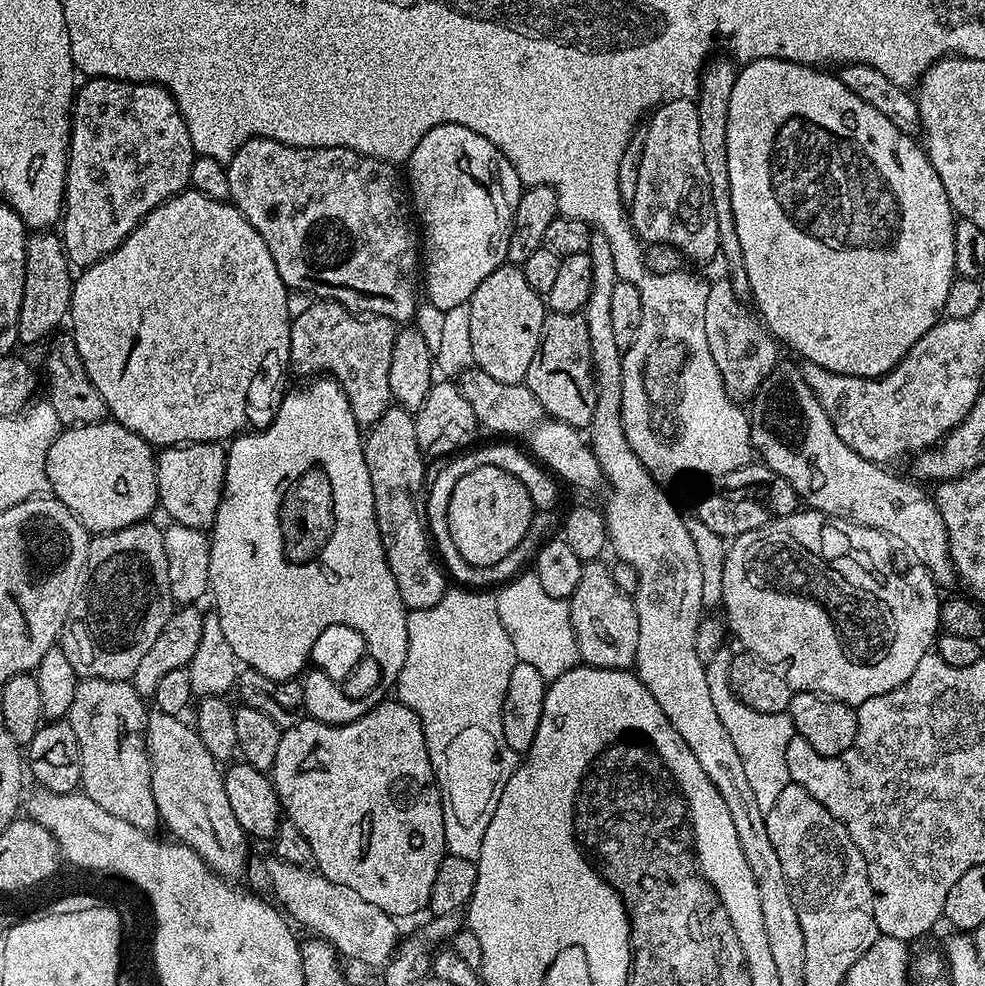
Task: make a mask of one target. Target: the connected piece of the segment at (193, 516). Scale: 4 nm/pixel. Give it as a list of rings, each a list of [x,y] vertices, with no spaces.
[[[220,442],[210,444],[186,444],[168,446],[156,457],[156,477],[158,478],[158,504],[169,517],[169,521],[190,526],[191,528],[211,529],[216,520],[220,500],[224,497],[224,475],[226,474],[226,458],[228,453],[225,445]]]

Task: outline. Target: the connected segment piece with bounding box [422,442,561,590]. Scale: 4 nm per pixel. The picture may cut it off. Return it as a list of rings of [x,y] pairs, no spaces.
[[[512,442],[500,443],[504,444],[488,444],[485,448],[473,447],[471,450],[461,451],[459,454],[453,455],[447,462],[441,463],[444,465],[437,470],[436,477],[433,480],[431,477],[430,483],[426,488],[428,505],[425,503],[422,508],[426,517],[428,535],[434,545],[435,555],[442,561],[447,575],[451,579],[453,576],[456,582],[459,582],[461,585],[471,586],[476,590],[484,590],[489,587],[488,572],[480,572],[480,566],[472,566],[470,562],[466,562],[466,558],[462,558],[458,546],[454,546],[454,538],[450,535],[450,526],[448,525],[448,507],[450,506],[450,494],[454,494],[455,484],[464,475],[471,474],[473,470],[478,470],[478,466],[498,466],[498,470],[506,470],[506,474],[514,474],[514,478],[518,478],[518,482],[522,482],[522,486],[526,486],[532,503],[537,509],[542,511],[553,510],[557,507],[556,503],[560,500],[561,485],[558,483],[557,477],[541,467],[523,447],[520,447],[521,449],[515,448],[512,445],[515,443]]]

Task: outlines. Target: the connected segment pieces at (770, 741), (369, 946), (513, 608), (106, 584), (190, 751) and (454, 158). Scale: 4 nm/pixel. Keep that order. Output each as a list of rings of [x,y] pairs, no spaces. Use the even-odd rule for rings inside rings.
[[[725,646],[714,654],[704,665],[706,682],[710,685],[710,698],[714,698],[714,710],[718,710],[718,719],[726,726],[726,734],[730,734],[730,742],[734,742],[734,750],[738,750],[738,758],[742,758],[742,766],[746,766],[746,778],[750,778],[750,787],[754,789],[754,799],[758,806],[767,813],[782,790],[789,784],[786,770],[786,746],[794,734],[792,718],[787,712],[778,714],[758,714],[758,710],[750,710],[746,702],[742,702],[730,686],[730,662],[734,652]]]
[[[275,858],[269,860],[264,872],[276,895],[275,903],[297,925],[300,923],[302,927],[309,928],[309,933],[319,936],[321,940],[330,941],[341,957],[361,960],[372,968],[377,967],[376,969],[392,959],[398,947],[398,939],[396,940],[397,921],[390,914],[378,910],[378,906],[370,906],[370,902],[366,902],[366,898],[358,898],[354,890],[338,886],[338,882],[330,882],[330,878],[323,876],[319,870],[294,866]]]
[[[532,570],[513,576],[500,589],[501,592],[495,593],[498,618],[502,626],[506,626],[510,642],[514,642],[519,663],[534,666],[534,670],[538,670],[546,682],[557,680],[581,663],[568,609],[569,601],[550,598],[550,594],[542,590],[542,582],[538,582],[535,571]]]
[[[153,522],[131,524],[117,532],[96,534],[89,539],[88,557],[80,588],[70,606],[68,621],[60,633],[58,647],[70,658],[77,677],[86,680],[131,681],[134,670],[158,642],[174,611],[170,578],[166,578],[166,546],[161,525]]]
[[[153,711],[146,720],[146,743],[152,758],[152,793],[156,808],[160,811],[163,827],[173,832],[175,839],[187,848],[195,850],[205,860],[208,867],[225,878],[240,876],[248,864],[248,844],[250,837],[238,826],[238,818],[234,818],[234,810],[230,810],[230,802],[226,798],[224,773],[221,765],[202,746],[202,738],[191,723],[179,716],[171,716],[165,712]]]
[[[439,124],[429,130],[427,134],[420,137],[418,146],[409,154],[406,167],[408,167],[408,176],[406,172],[406,184],[410,189],[410,204],[422,225],[422,292],[428,295],[427,303],[434,308],[440,308],[447,312],[454,306],[462,306],[469,303],[475,288],[494,271],[506,264],[508,259],[508,247],[510,246],[510,234],[512,233],[512,223],[516,207],[520,201],[522,185],[520,175],[516,173],[516,166],[509,160],[500,145],[495,144],[489,137],[478,134],[475,128],[467,128],[461,124]]]

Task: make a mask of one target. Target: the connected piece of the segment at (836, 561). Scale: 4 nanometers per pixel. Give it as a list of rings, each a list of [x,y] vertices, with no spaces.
[[[797,510],[786,518],[778,518],[758,530],[750,530],[746,534],[735,537],[727,545],[722,570],[722,610],[726,615],[726,624],[734,635],[740,639],[739,647],[745,652],[764,661],[776,669],[792,688],[793,692],[815,692],[818,696],[826,696],[830,700],[840,700],[844,704],[859,706],[866,698],[874,698],[878,694],[886,694],[906,682],[914,672],[918,662],[933,651],[940,627],[941,589],[930,573],[919,566],[913,566],[909,572],[896,572],[892,565],[893,541],[883,532],[867,528],[861,524],[853,524],[850,520],[839,520],[837,516],[827,516],[825,512]]]

